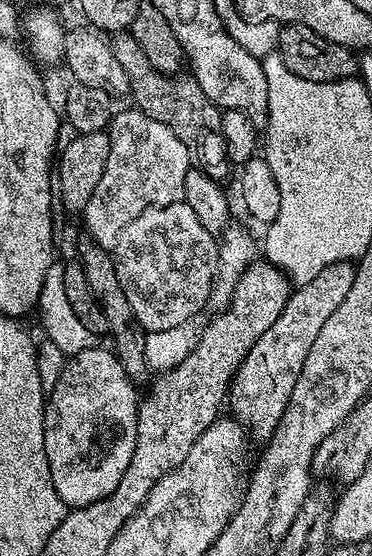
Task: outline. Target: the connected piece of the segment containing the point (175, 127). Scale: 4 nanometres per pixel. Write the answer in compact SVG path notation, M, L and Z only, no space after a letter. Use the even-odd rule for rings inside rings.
M130 31L118 33L110 41L110 45L112 54L124 67L130 88L129 96L135 99L134 107L173 130L177 138L185 142L185 150L189 150L194 167L213 180L225 181L226 176L233 170L233 163L227 155L226 142L219 135L223 112L208 98L205 90L201 90L195 77L190 74L174 74L166 81L161 76L155 76L151 72L149 58L141 54L141 46L137 46Z

